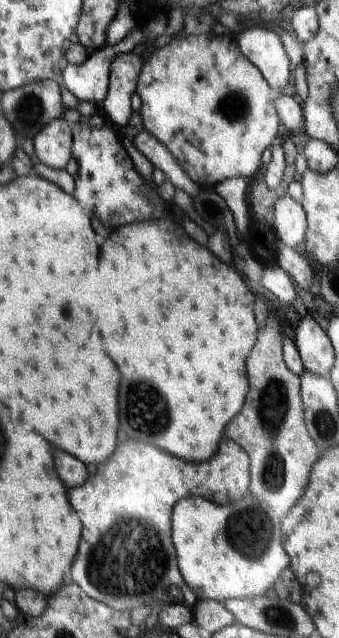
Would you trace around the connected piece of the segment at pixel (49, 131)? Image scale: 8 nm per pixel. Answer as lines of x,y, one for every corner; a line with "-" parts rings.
62,116
53,118
34,140
35,156
50,168
60,170
66,168
72,158
71,120

